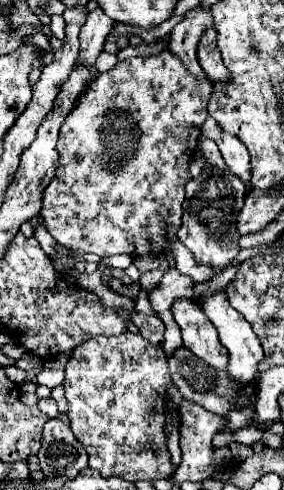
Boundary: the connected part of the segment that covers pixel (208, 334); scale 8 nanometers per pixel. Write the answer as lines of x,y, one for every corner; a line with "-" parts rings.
178,298
172,304
172,314
180,326
184,346
212,368
224,370
228,366
228,352
220,344
218,332
200,304
192,298

